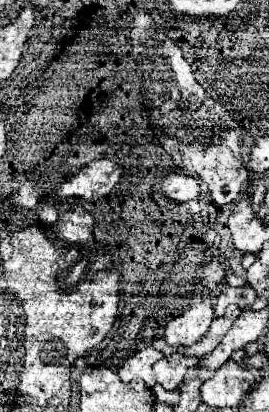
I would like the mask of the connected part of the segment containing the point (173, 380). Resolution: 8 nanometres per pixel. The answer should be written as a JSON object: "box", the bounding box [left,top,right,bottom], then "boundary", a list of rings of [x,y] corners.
{"box":[154,354,188,390],"boundary":[[[174,354],[174,356],[170,356],[170,358],[162,358],[160,362],[154,364],[156,380],[158,380],[164,388],[168,388],[168,390],[178,388],[178,384],[182,382],[186,370],[188,370],[188,366],[186,366],[186,362],[182,360],[182,356],[178,356],[178,354]]]}

